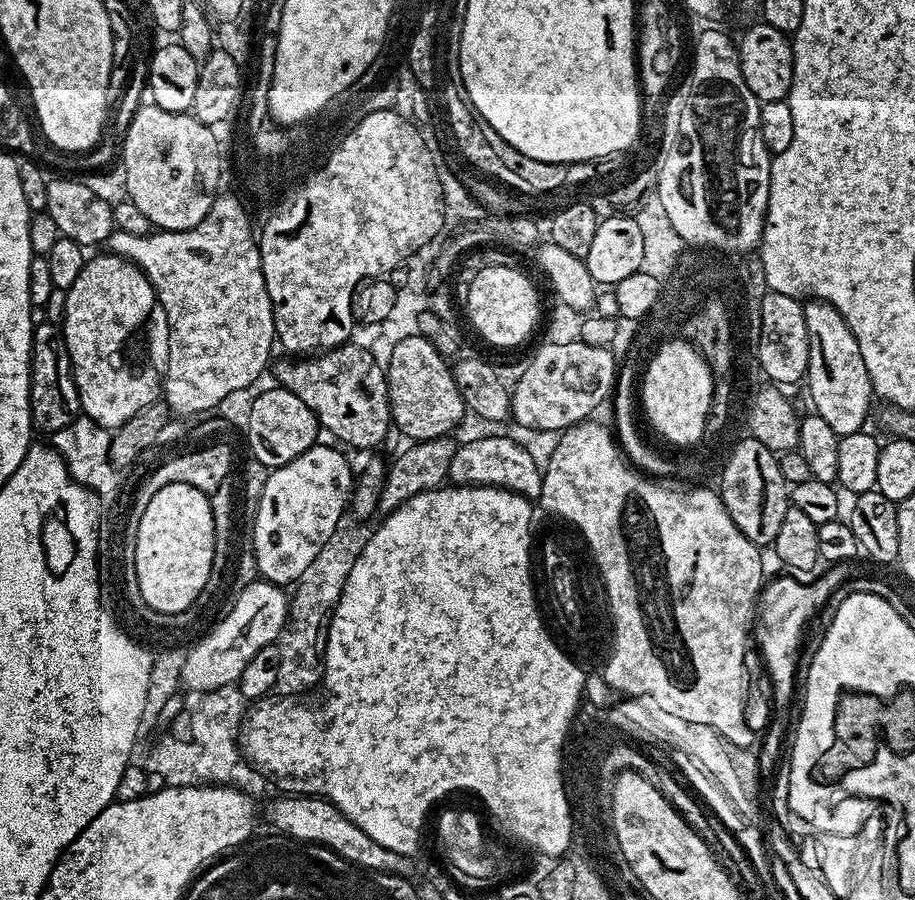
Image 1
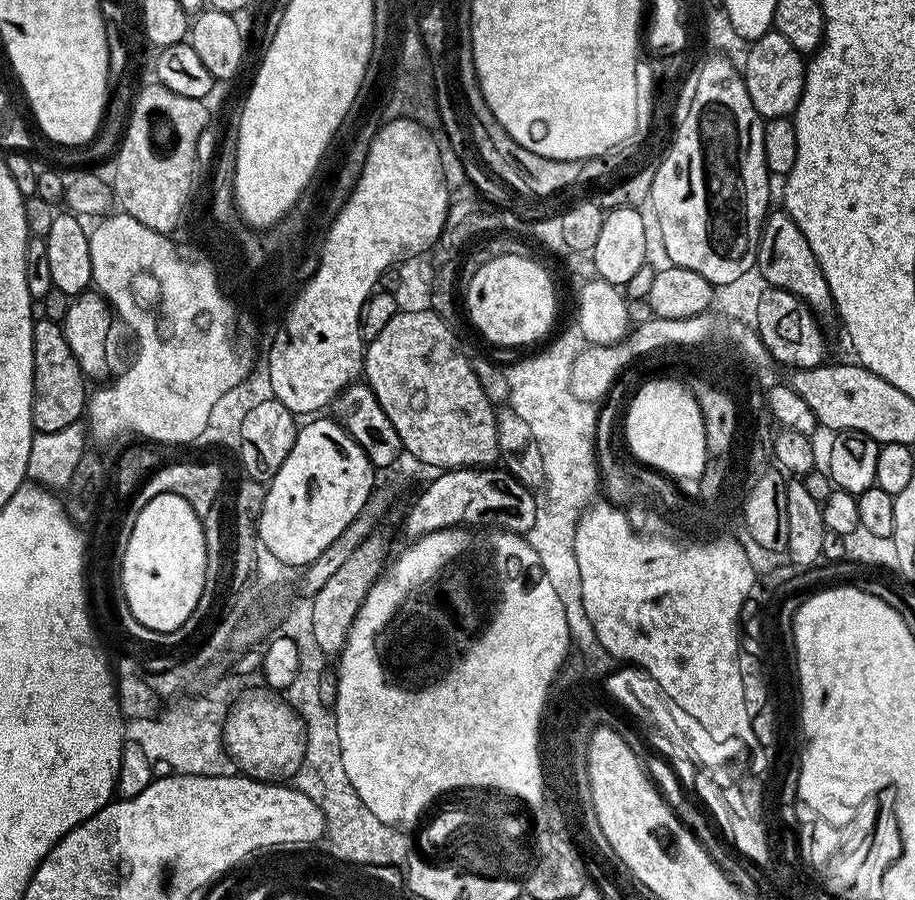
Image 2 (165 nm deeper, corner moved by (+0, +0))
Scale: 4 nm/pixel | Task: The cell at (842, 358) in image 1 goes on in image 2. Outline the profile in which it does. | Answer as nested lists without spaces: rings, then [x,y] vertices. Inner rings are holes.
[[[783,210],[771,211],[765,217],[760,236],[759,250],[756,252],[756,267],[759,268],[765,285],[781,288],[797,296],[817,317],[824,318],[833,311],[834,305],[830,286],[822,274],[822,266],[810,249],[805,235]]]

